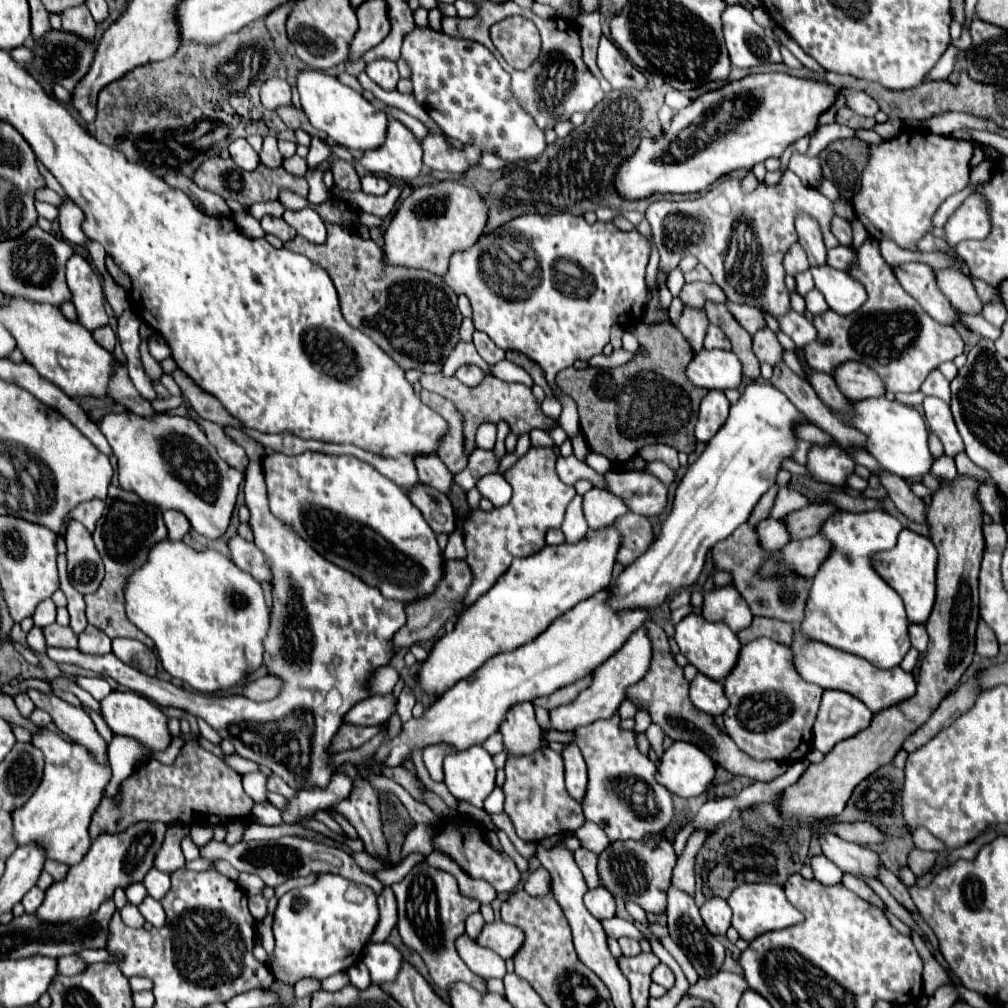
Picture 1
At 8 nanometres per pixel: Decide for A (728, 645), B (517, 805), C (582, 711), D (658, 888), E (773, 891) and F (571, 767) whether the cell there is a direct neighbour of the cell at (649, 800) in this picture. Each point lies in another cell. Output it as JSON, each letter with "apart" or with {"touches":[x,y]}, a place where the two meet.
{"A":"apart","B":{"touches":[582,811]},"C":{"touches":[596,721]},"D":{"touches":[626,840]},"E":"apart","F":{"touches":[586,769]}}

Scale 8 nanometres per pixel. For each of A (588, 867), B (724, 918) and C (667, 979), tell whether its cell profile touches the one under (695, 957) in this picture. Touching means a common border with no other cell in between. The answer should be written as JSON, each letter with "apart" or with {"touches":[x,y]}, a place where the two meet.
{"A":"apart","B":{"touches":[705,924]},"C":"apart"}

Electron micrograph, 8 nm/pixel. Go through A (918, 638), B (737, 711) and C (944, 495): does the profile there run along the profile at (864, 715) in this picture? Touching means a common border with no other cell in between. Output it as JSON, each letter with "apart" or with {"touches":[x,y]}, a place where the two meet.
{"A":"apart","B":{"touches":[816,719]},"C":{"touches":[850,736]}}

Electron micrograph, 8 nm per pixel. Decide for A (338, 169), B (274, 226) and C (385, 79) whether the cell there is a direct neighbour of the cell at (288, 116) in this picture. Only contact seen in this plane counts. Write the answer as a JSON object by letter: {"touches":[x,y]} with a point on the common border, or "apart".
{"A":"apart","B":"apart","C":"apart"}

